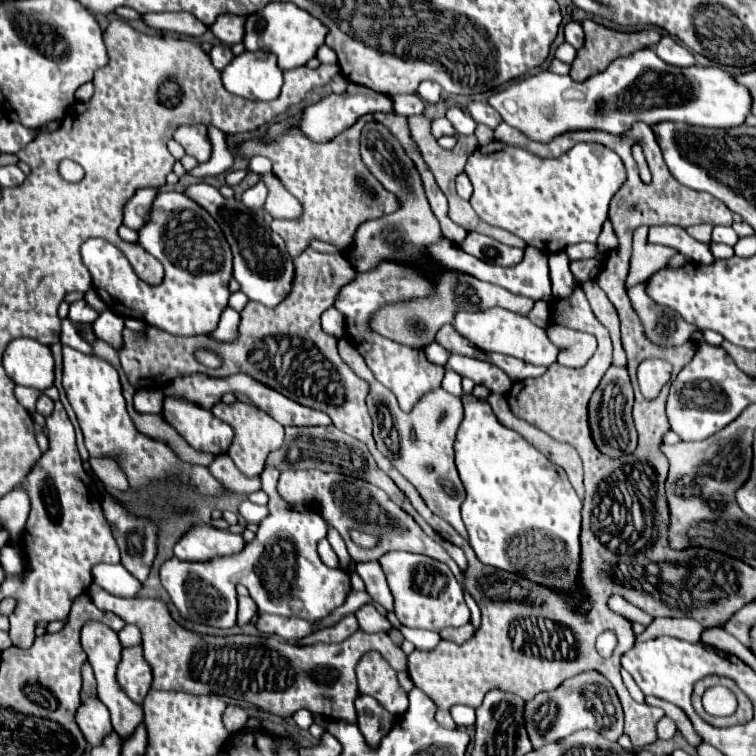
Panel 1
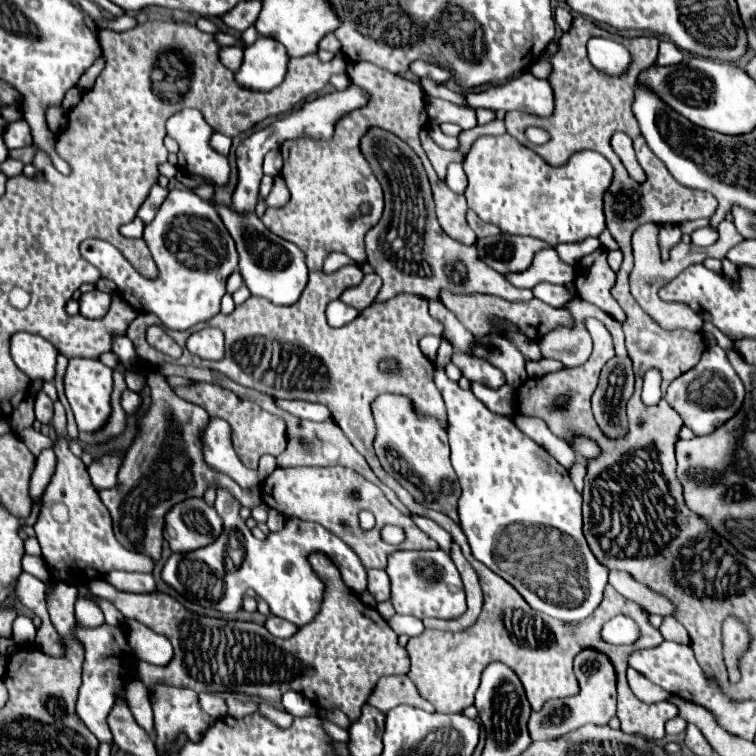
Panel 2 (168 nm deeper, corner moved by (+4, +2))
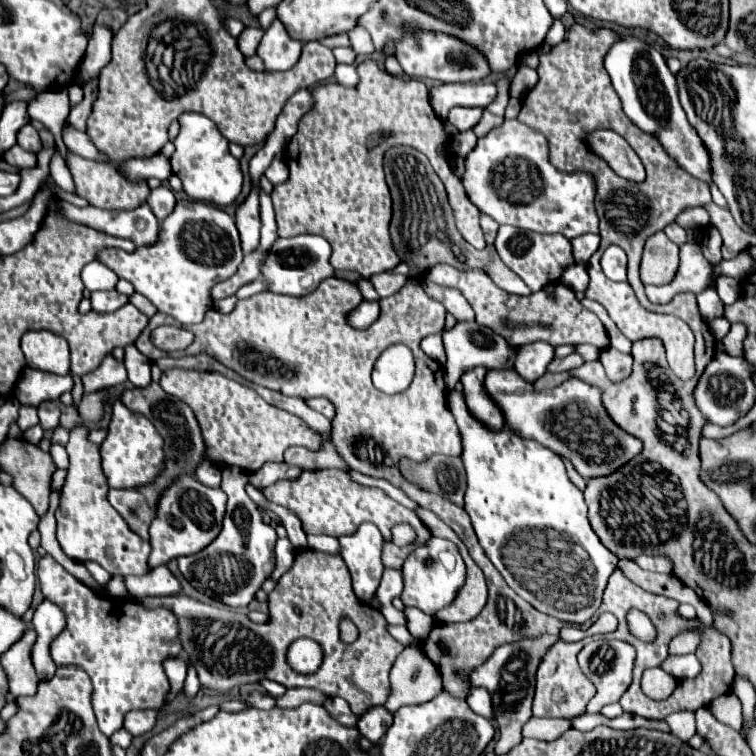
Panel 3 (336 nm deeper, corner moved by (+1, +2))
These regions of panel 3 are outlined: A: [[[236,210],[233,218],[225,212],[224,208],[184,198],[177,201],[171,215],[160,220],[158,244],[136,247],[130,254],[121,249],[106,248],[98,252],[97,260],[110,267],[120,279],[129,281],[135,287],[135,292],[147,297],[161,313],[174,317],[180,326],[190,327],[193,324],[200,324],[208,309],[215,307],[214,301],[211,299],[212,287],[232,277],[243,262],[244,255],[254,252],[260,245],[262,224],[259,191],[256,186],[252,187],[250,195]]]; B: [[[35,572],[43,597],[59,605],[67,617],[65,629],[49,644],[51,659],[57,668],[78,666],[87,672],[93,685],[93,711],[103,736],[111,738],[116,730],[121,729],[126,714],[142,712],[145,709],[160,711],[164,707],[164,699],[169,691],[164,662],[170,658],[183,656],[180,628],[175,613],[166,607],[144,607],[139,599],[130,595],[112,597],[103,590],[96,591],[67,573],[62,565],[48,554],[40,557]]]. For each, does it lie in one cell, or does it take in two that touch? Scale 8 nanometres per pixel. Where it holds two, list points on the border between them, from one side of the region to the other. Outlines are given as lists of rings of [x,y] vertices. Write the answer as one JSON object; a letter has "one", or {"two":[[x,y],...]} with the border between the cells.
{"A":{"two":[[234,217],[236,229],[239,233],[240,247],[244,254]]},"B":"one"}

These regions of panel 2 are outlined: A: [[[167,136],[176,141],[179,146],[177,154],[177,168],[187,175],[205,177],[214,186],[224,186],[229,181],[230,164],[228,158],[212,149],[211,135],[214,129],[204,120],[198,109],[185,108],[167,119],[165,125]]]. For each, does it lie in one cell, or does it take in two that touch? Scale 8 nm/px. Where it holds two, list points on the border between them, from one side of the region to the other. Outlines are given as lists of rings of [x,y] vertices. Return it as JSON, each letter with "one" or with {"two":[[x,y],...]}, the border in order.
{"A":"one"}

